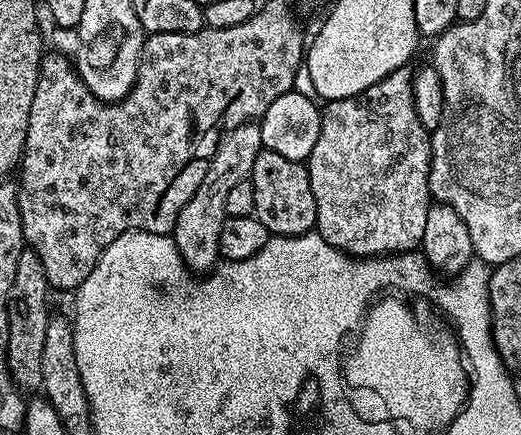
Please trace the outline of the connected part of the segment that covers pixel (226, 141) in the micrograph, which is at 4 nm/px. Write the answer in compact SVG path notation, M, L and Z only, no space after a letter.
M243 122L237 128L227 131L217 144L217 152L205 172L205 180L201 180L197 192L193 192L189 204L185 204L185 208L181 208L175 221L173 231L175 246L179 249L179 254L183 257L183 262L188 270L210 272L220 261L221 224L229 216L229 210L226 210L227 197L242 182L244 185L250 179L253 160L257 160L261 151L263 151L263 141L255 122Z

